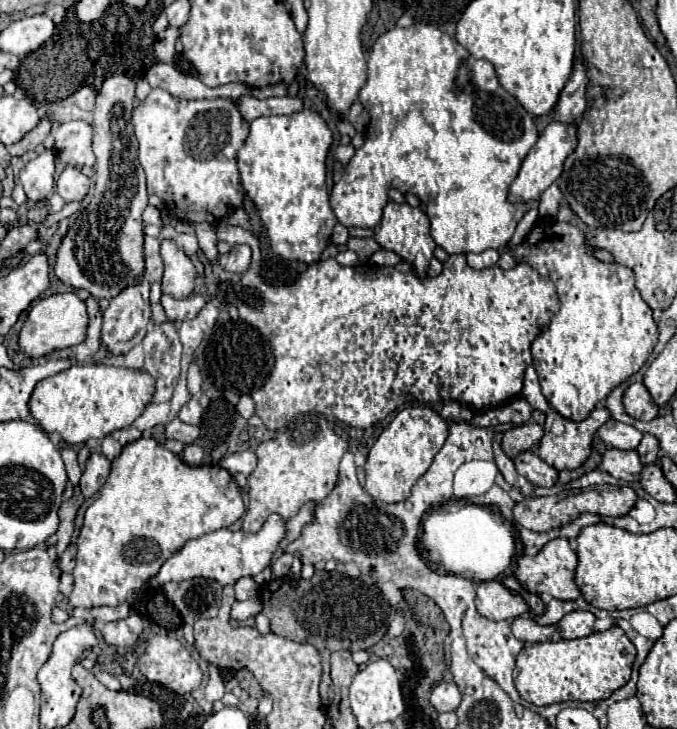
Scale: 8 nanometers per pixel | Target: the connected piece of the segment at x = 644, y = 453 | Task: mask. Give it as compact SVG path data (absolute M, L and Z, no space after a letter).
M643 433L643 439L637 445L637 453L641 457L641 463L645 463L645 465L657 463L657 459L659 459L659 441L653 435Z

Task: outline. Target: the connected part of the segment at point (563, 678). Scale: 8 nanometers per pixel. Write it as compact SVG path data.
M617 625L573 641L527 643L517 655L515 687L527 703L537 707L563 701L607 699L615 689L629 681L633 661L635 647Z

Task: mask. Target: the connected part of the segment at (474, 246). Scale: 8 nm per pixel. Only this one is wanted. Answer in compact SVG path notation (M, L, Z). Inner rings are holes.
M415 23L409 29L395 27L385 31L369 49L367 83L361 87L357 99L363 107L369 107L371 119L365 145L357 149L343 177L331 189L329 205L339 223L373 229L387 203L387 191L395 187L401 193L415 193L425 203L425 213L431 219L431 237L449 255L503 249L513 237L519 219L533 205L509 203L507 193L539 133L533 117L501 87L493 65L473 59L465 47L433 25Z

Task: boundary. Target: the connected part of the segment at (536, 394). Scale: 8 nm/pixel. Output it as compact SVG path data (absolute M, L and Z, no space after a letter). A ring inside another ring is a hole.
M529 365L527 369L525 369L525 381L523 381L523 391L521 391L521 395L529 401L529 405L533 407L533 409L539 409L539 411L547 411L547 399L543 397L543 393L541 393L541 387L539 387L539 379L537 379L537 373L535 373L535 369Z

